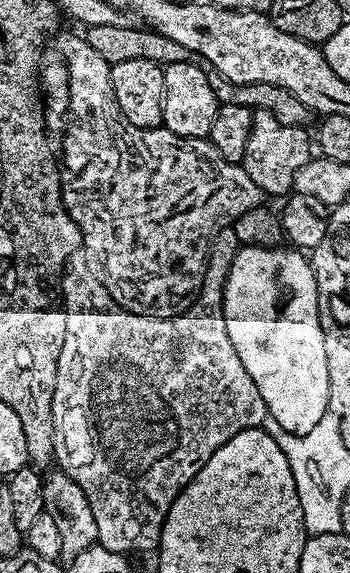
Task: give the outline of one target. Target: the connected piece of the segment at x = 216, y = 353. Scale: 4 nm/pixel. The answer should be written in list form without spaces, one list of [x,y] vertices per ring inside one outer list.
[[[232,227],[223,228],[215,235],[209,249],[207,273],[199,296],[189,311],[182,312],[180,316],[175,316],[171,320],[155,320],[151,316],[138,316],[127,312],[109,294],[106,283],[98,275],[95,277],[91,273],[90,266],[83,260],[76,259],[61,277],[61,303],[64,312],[67,313],[67,321],[65,322],[65,346],[61,346],[61,358],[57,362],[57,386],[53,394],[55,460],[61,471],[69,474],[69,478],[73,478],[73,482],[77,482],[81,490],[85,490],[85,498],[89,498],[93,518],[97,518],[97,544],[98,547],[103,547],[104,553],[154,553],[158,549],[163,523],[173,502],[183,493],[189,481],[201,471],[205,462],[209,462],[209,458],[213,458],[213,454],[217,454],[217,450],[221,450],[221,446],[225,446],[229,438],[250,428],[262,428],[264,420],[268,419],[265,398],[261,398],[261,390],[257,390],[257,382],[249,378],[249,370],[245,370],[245,366],[241,366],[241,358],[237,358],[237,352],[229,340],[223,313],[223,291],[226,279],[229,278],[230,267],[233,266],[234,256],[238,254],[240,247],[237,234]]]

